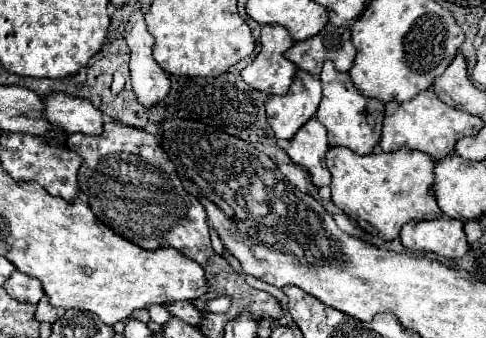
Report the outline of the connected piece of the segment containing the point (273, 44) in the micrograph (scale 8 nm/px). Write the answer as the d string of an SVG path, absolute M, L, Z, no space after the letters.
M267 24L261 28L261 52L243 68L241 78L255 90L267 94L285 94L297 72L297 66L283 54L293 46L287 28Z

